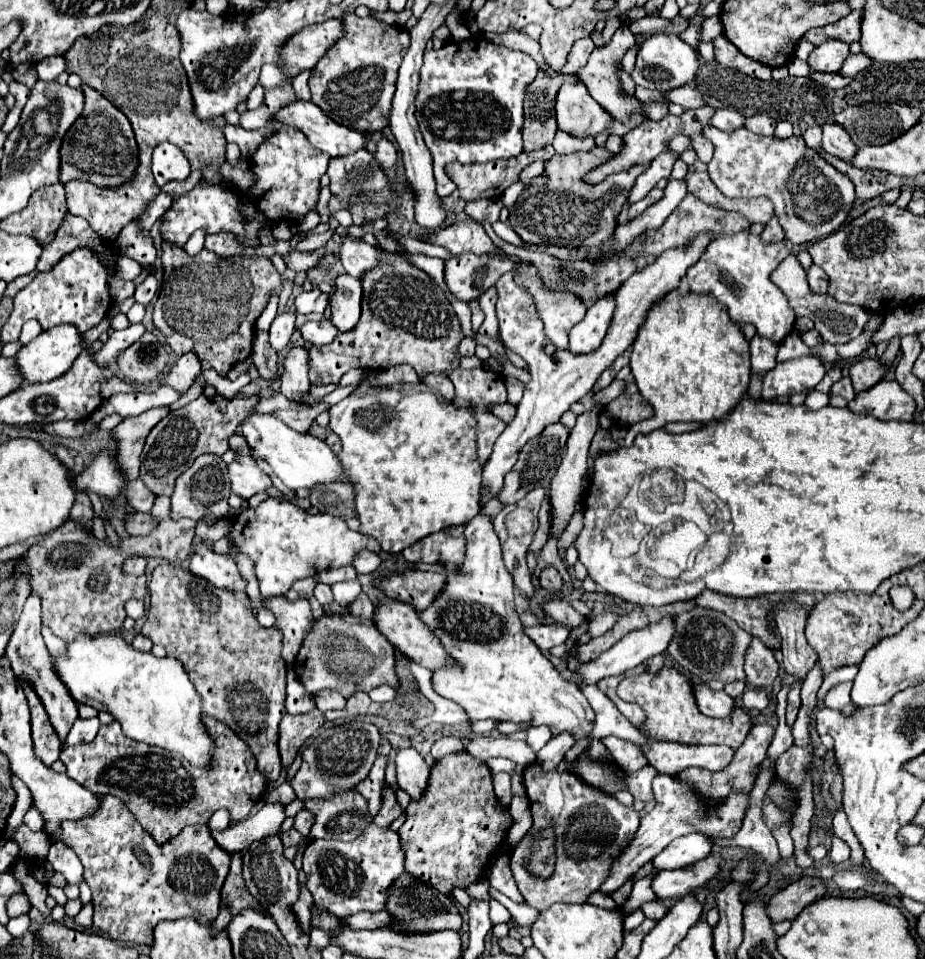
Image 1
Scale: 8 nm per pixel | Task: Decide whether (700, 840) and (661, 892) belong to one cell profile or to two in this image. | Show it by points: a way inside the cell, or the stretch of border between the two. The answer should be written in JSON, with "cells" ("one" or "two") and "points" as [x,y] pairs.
{"cells":"two","points":[[657,871],[677,870],[691,866],[694,862],[698,862],[698,860],[702,860],[702,858],[710,855]]}

